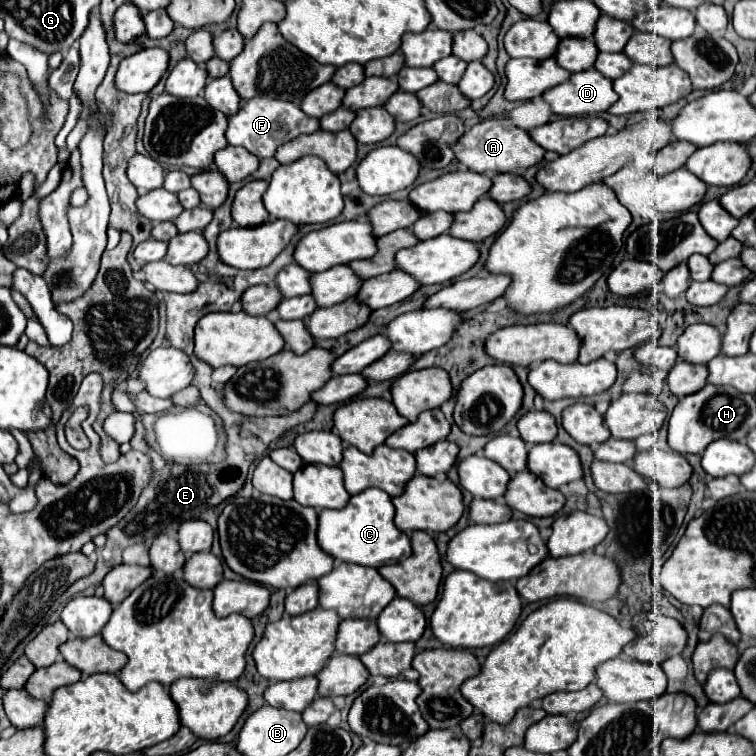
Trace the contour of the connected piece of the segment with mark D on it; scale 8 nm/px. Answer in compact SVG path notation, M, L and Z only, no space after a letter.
M595 68L573 74L565 84L547 90L543 98L559 116L591 116L607 112L617 102L611 80Z

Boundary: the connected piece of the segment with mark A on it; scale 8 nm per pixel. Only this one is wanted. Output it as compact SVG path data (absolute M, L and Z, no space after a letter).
M507 118L481 120L461 136L453 150L457 160L473 172L523 172L539 164L545 154L545 150L531 140L527 130L513 126Z

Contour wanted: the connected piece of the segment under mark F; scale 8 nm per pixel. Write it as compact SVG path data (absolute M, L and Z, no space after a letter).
M253 98L253 100L247 100L239 108L239 112L229 118L227 142L231 146L243 146L259 158L273 158L275 150L281 144L297 138L299 134L311 134L317 130L319 130L319 120L305 116L305 112L297 104L289 104L287 100Z

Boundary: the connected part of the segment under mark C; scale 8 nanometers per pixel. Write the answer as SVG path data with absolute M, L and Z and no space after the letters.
M367 488L351 496L349 504L341 510L319 512L319 546L341 562L379 568L389 562L399 562L411 556L411 542L405 532L393 524L395 508L391 496L379 488Z

